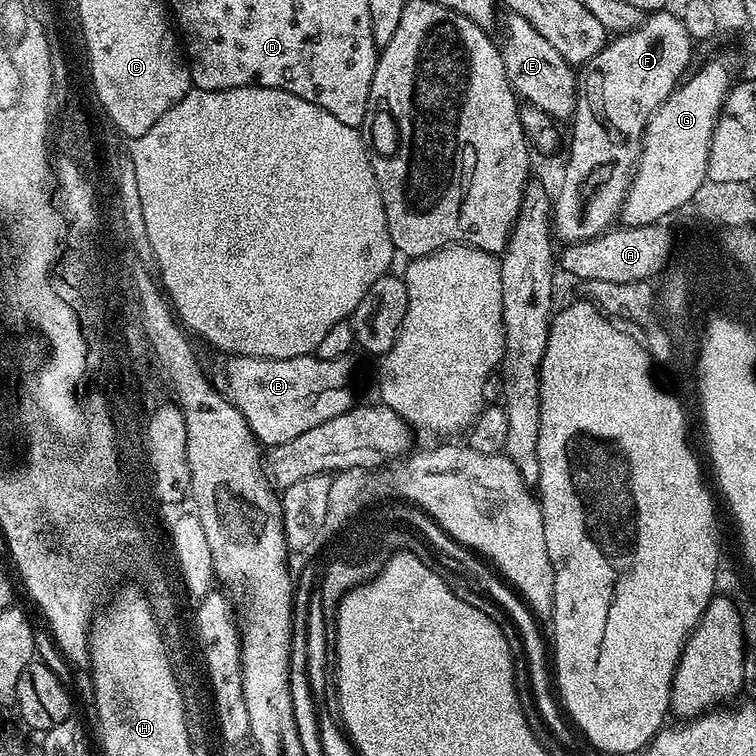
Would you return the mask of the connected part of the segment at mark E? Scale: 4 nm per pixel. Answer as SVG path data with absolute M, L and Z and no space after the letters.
M511 11L505 16L504 41L501 39L498 47L502 54L502 62L506 66L508 81L515 88L517 97L538 106L543 112L550 114L553 121L571 121L572 115L576 112L578 83L573 65L568 64L526 19Z

